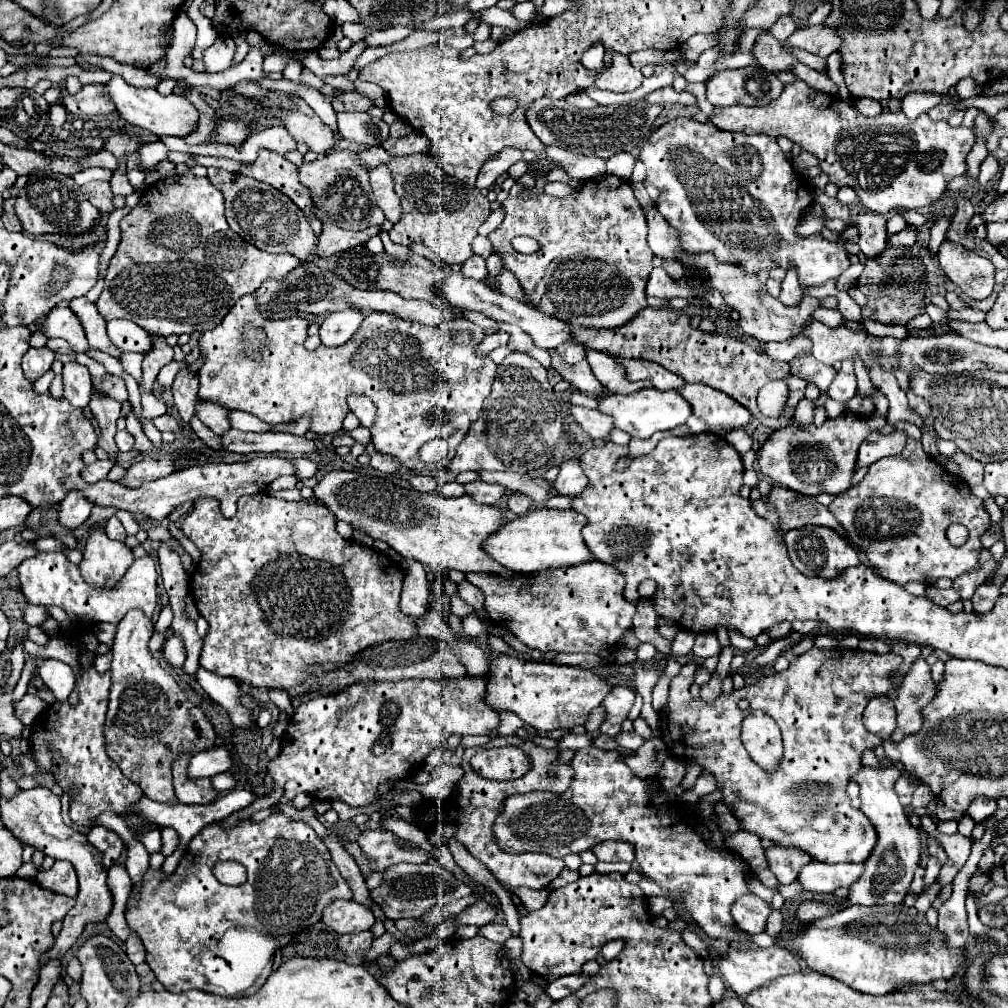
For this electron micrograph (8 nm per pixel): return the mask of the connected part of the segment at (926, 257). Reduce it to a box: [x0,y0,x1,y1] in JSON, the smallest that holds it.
[859,243,943,325]

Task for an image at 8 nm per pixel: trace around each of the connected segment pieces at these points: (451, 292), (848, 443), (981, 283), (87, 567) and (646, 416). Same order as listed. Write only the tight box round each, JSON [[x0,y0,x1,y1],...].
[[441,271,579,349],[757,361,889,497],[937,241,995,299],[81,527,133,589],[599,387,691,439]]

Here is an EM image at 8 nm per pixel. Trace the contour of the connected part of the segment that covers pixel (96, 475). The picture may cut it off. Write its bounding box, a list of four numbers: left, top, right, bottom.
[81,459,113,483]

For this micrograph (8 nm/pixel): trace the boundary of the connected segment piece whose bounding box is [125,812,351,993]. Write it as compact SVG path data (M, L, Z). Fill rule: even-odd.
M277 812L265 821L243 820L229 829L222 829L220 822L207 825L189 841L187 851L169 877L161 869L147 869L139 895L135 891L137 887L133 887L127 901L127 925L141 937L147 951L147 965L171 993L189 989L217 991L205 979L205 971L193 967L201 959L201 951L217 939L213 931L229 931L229 927L269 931L269 939L281 949L299 931L315 925L329 903L351 899L349 885L313 827ZM227 859L245 865L249 877L245 885L229 887L213 877L213 865Z

